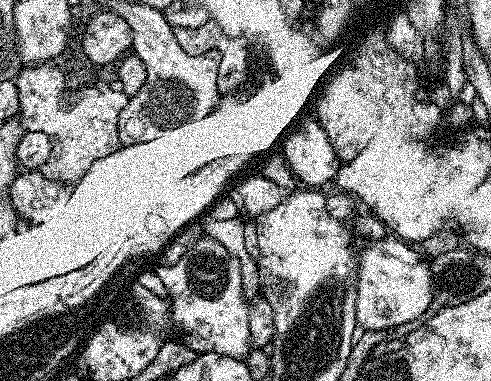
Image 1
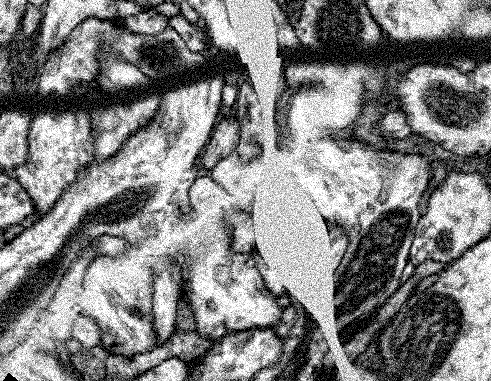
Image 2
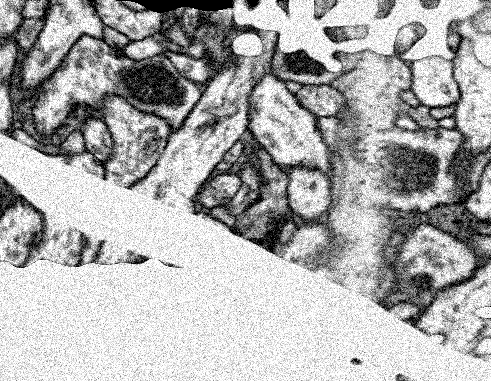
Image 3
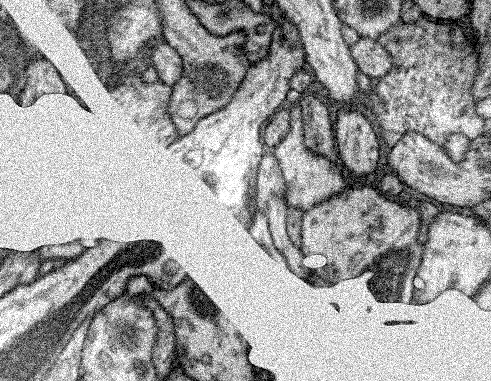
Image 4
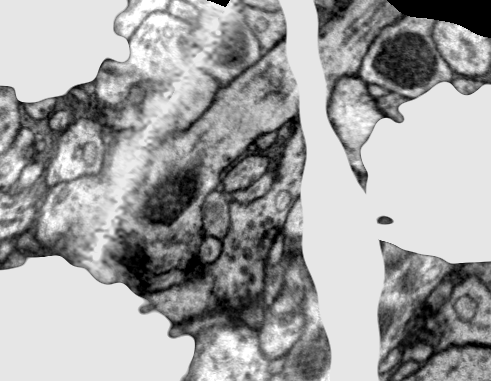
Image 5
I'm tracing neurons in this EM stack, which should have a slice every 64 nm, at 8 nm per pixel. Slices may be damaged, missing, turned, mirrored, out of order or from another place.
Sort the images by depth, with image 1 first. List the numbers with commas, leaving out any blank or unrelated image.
1, 4, 2, 3, 5

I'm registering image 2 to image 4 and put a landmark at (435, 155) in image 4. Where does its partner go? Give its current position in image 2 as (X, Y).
(450, 86)

